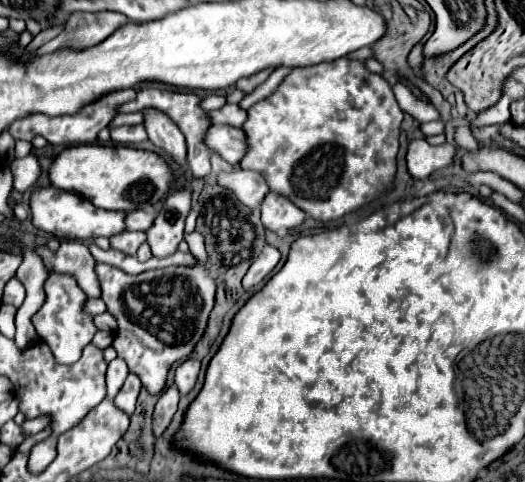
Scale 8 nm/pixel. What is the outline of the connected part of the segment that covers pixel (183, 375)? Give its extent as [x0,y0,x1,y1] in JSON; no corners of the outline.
[175,359,201,393]

